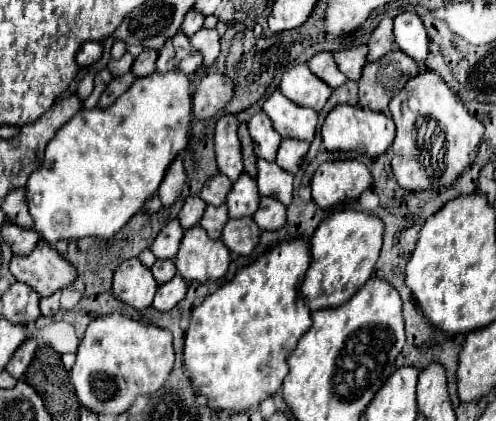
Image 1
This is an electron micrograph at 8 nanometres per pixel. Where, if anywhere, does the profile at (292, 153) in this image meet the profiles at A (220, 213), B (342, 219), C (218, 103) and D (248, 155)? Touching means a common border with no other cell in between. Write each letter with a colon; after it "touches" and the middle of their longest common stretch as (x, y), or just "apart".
A: apart
B: apart
C: apart
D: apart

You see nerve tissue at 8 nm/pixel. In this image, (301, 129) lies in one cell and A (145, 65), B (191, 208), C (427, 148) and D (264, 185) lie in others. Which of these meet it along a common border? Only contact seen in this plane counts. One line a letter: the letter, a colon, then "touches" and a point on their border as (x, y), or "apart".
A: apart
B: apart
C: apart
D: apart

